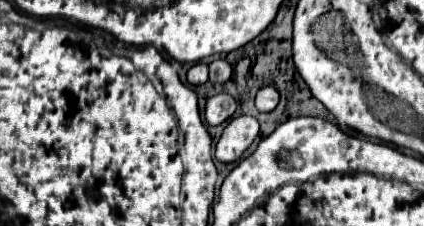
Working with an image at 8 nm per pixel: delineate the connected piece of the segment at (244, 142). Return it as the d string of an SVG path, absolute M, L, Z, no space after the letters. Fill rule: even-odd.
M239 115L229 121L221 139L215 147L215 157L223 163L239 161L241 155L249 149L253 139L259 135L259 123L251 115Z

